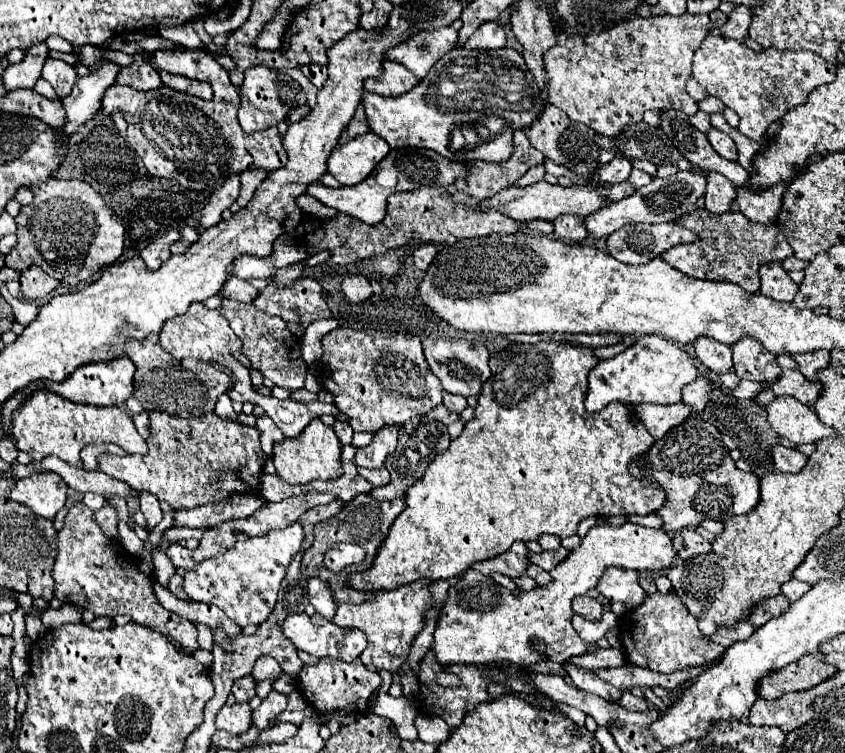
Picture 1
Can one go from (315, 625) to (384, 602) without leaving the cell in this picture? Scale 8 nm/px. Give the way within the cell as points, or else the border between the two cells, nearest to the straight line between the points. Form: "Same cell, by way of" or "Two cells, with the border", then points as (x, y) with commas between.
Two cells, with the border (333, 620), (335, 625), (339, 625), (343, 629), (358, 629), (366, 635), (367, 646), (359, 658)

